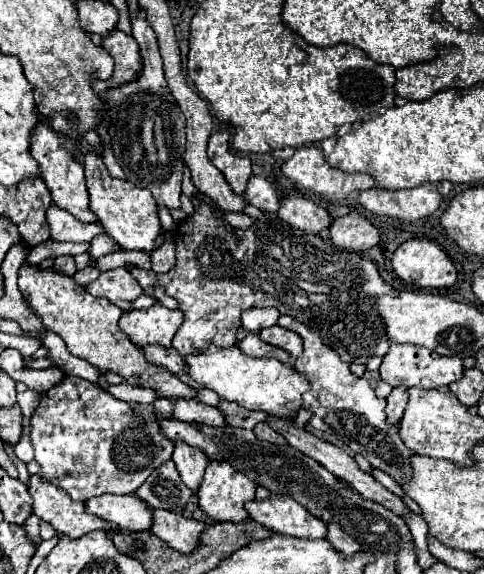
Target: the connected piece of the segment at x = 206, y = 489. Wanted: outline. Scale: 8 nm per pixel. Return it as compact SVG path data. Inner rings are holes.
M210 462L204 472L202 484L198 488L198 500L200 508L216 522L246 522L250 520L250 516L246 514L244 502L252 500L254 492L256 492L256 482L252 482L246 474L232 470L228 462Z

